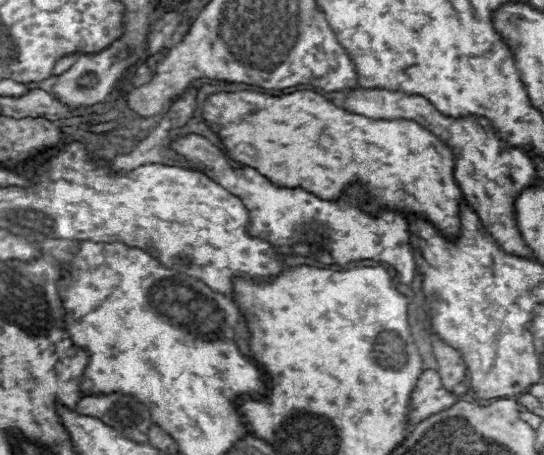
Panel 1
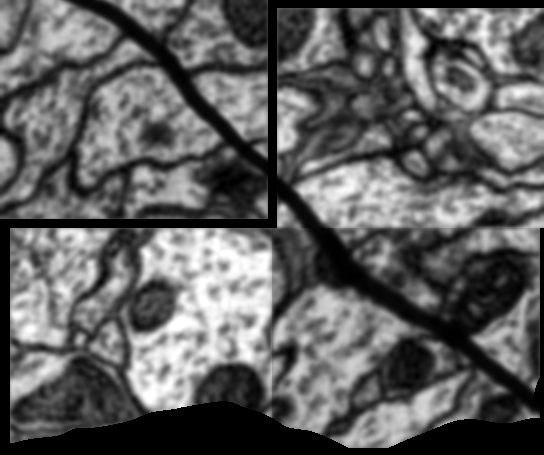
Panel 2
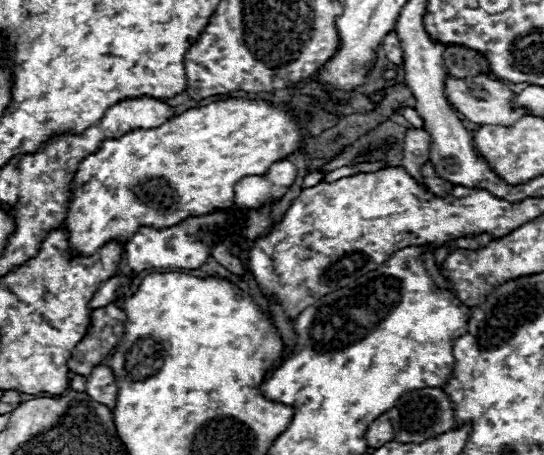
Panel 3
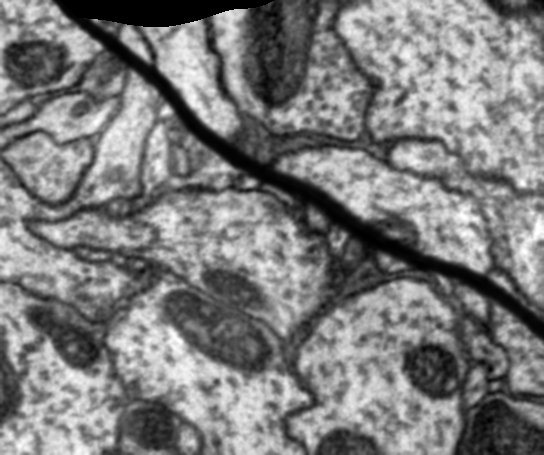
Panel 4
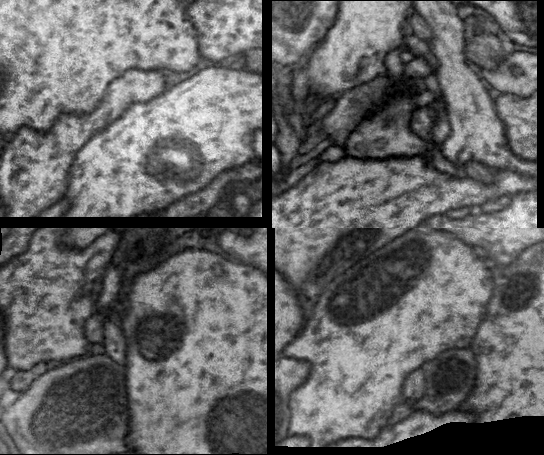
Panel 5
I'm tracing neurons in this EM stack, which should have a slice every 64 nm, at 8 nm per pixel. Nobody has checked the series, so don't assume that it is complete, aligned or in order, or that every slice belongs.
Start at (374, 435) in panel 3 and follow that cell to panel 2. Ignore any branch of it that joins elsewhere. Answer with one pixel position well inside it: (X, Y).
(370, 390)

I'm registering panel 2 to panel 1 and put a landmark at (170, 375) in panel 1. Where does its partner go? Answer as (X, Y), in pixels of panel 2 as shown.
(372, 320)

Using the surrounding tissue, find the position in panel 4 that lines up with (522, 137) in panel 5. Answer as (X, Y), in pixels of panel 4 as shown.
(66, 182)

